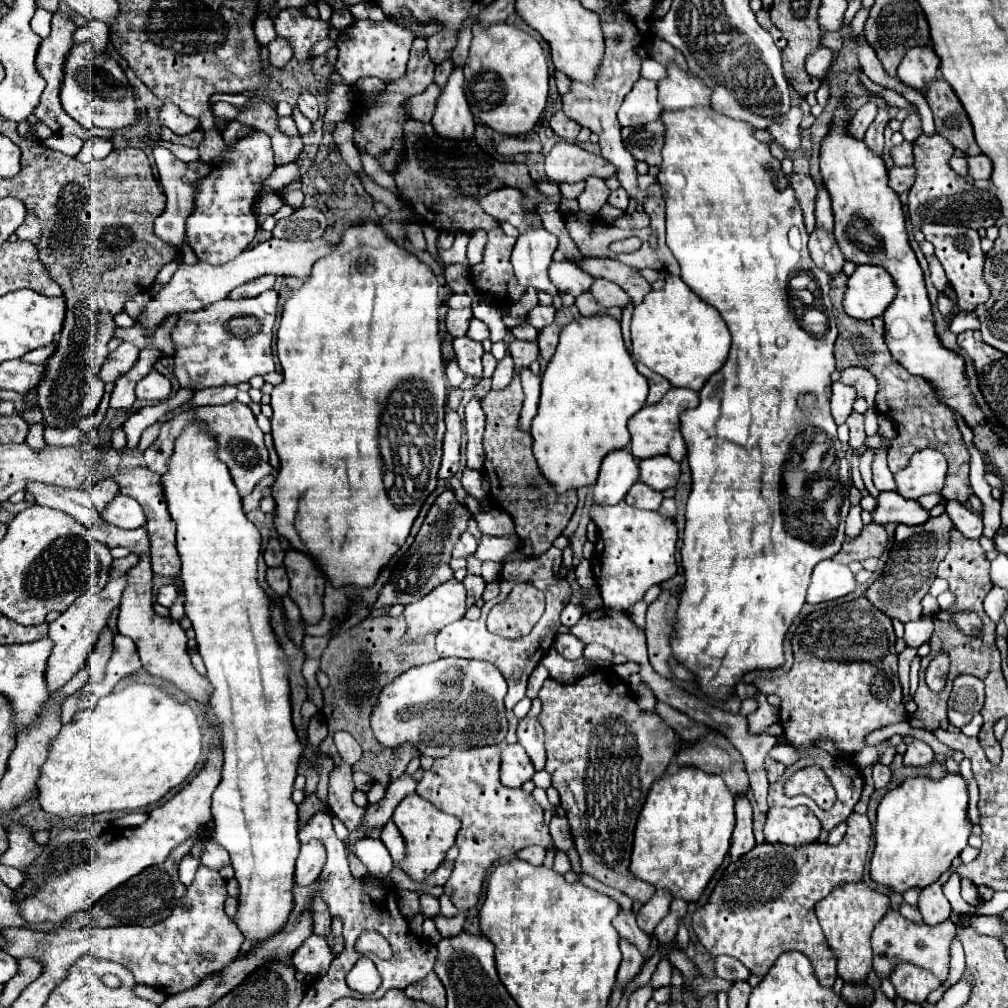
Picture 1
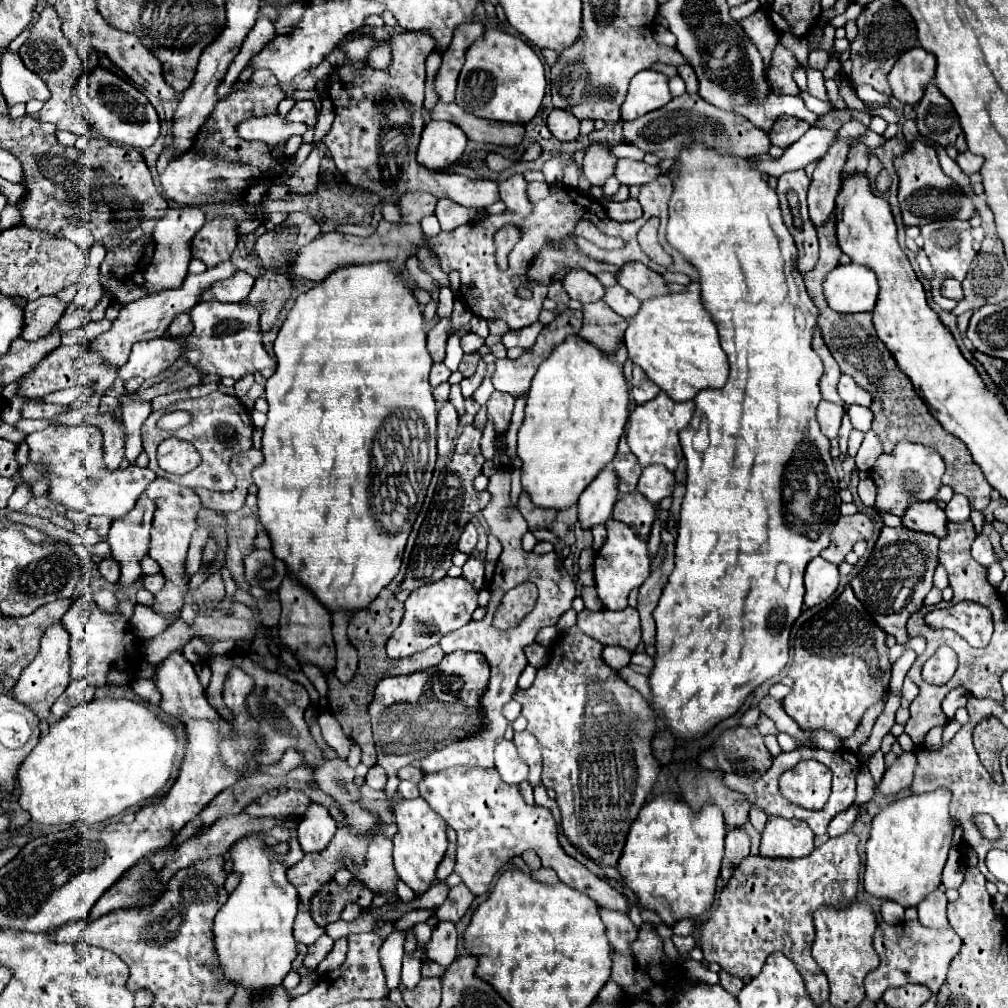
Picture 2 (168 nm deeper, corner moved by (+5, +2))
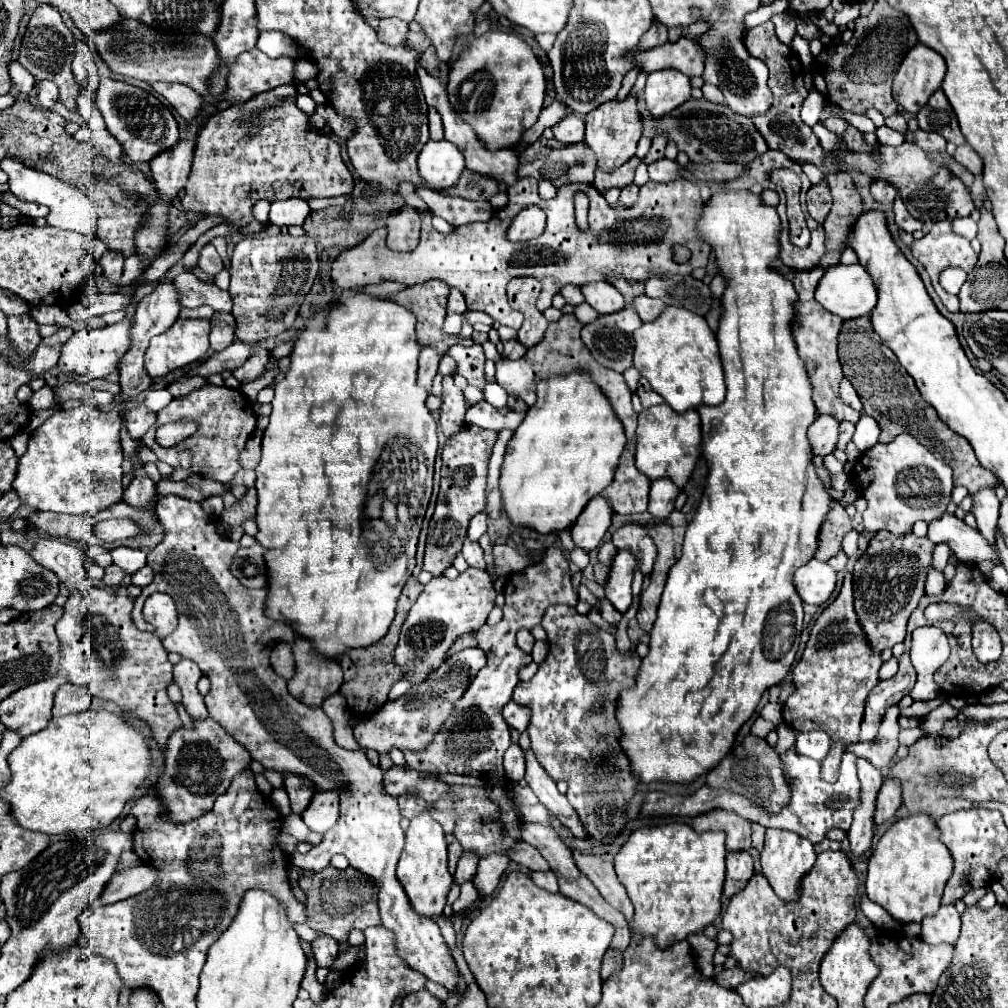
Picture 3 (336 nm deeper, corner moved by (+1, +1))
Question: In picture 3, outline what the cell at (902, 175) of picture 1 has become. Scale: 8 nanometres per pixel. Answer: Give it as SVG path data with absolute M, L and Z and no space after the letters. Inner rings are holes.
M882 181L872 183L870 193L872 193L876 203L884 203L884 205L892 205L894 199L896 199L896 189L892 185L888 185L888 183L882 183Z

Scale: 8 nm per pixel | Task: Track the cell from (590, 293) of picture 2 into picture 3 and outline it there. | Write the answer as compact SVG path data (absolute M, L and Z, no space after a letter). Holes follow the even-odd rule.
M594 281L586 287L582 287L582 293L586 297L586 301L602 315L608 315L608 313L616 313L620 309L626 307L624 303L624 297L620 295L620 291L610 285L608 281Z

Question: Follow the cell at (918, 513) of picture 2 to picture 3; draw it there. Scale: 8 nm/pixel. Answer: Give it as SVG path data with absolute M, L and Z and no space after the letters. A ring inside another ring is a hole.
M944 513L940 521L932 521L928 525L928 539L932 543L946 543L962 563L978 565L980 561L992 561L998 565L996 549L980 535L980 531L968 527L956 515Z

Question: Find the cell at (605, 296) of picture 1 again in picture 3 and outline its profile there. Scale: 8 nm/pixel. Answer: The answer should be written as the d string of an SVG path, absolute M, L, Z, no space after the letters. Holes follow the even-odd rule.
M640 295L640 297L636 297L632 307L636 307L642 321L654 321L666 309L666 303L652 299L652 297L646 297L646 295Z

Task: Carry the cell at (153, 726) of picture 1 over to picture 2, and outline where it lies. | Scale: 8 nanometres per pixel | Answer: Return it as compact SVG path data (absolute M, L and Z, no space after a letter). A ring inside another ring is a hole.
M100 698L84 702L68 716L50 722L50 732L40 738L38 746L26 756L18 772L22 784L20 806L30 814L34 822L40 824L96 824L110 816L120 814L126 808L146 802L156 792L160 792L170 780L174 758L178 750L176 726L166 722L148 710L142 702L126 698Z

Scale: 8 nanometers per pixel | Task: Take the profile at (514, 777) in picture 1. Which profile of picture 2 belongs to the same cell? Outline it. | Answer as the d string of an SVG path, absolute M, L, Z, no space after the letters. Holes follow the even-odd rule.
M498 740L494 750L494 766L506 784L520 784L528 778L528 764L518 756L516 744L510 740Z

